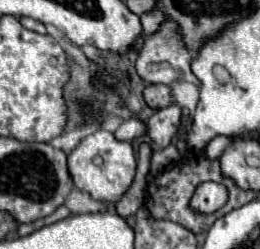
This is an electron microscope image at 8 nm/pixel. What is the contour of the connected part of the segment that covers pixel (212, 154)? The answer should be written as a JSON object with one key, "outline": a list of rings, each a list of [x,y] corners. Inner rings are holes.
{"outline":[[[215,137],[215,139],[207,145],[207,149],[205,149],[207,157],[209,157],[209,159],[219,159],[221,153],[223,153],[223,149],[229,145],[229,141],[231,141],[231,139],[227,139],[227,137]]]}

